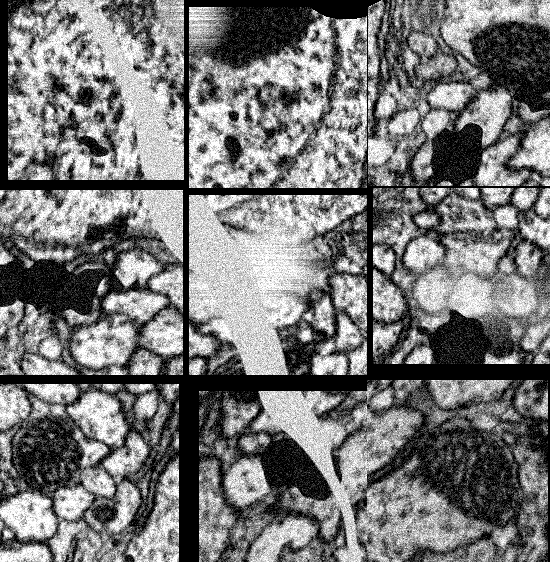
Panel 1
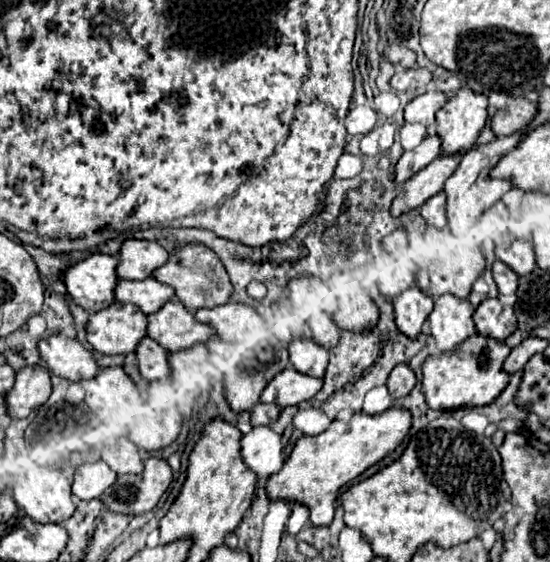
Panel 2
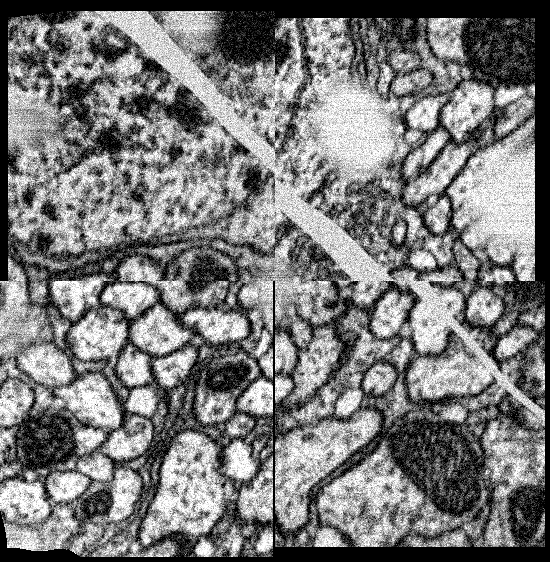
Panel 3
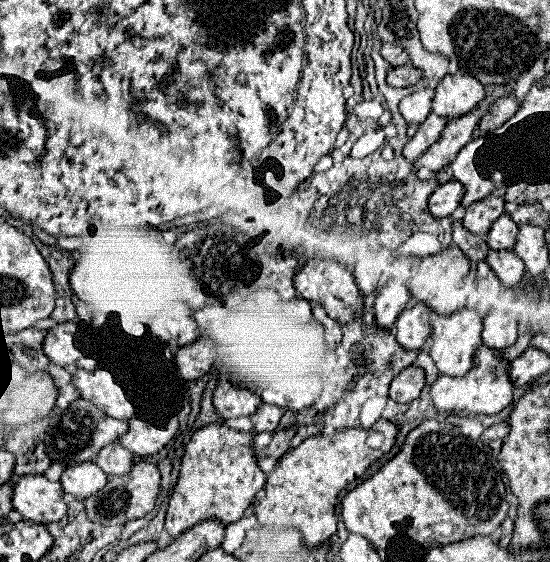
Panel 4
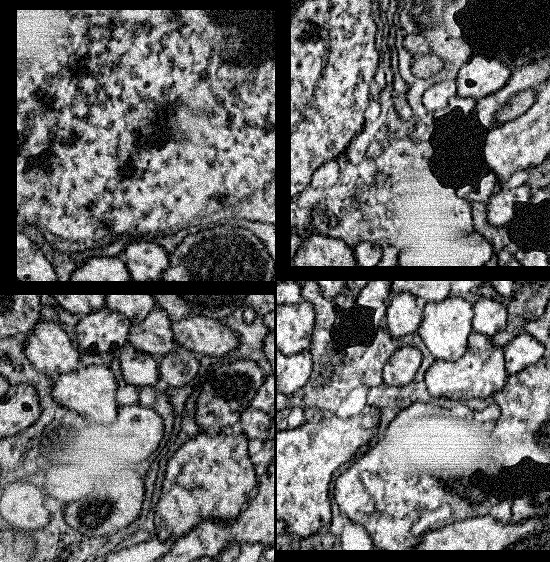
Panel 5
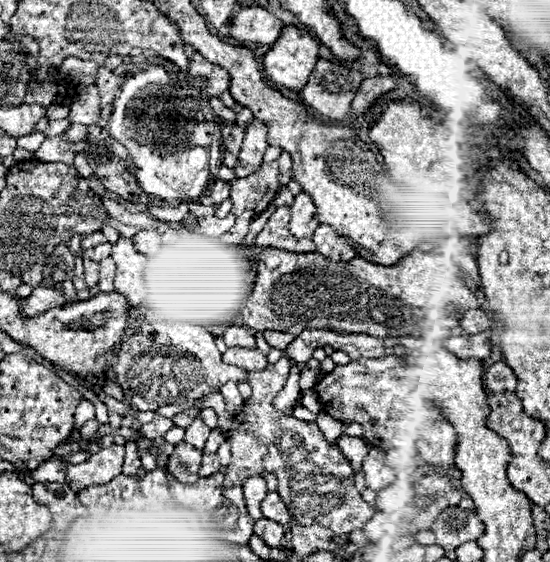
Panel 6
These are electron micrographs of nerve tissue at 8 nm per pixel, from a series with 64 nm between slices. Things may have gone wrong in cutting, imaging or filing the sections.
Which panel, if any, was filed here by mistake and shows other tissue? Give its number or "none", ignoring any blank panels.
6

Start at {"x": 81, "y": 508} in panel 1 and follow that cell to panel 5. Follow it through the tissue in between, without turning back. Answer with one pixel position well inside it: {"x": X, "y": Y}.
{"x": 68, "y": 483}

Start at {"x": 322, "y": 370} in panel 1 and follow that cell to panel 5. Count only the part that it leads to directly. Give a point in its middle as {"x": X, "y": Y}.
{"x": 291, "y": 328}

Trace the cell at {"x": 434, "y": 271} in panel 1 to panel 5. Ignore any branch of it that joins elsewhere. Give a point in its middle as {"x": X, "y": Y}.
{"x": 404, "y": 318}

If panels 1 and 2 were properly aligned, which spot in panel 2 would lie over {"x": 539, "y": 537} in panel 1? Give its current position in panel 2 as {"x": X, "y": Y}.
{"x": 525, "y": 541}

